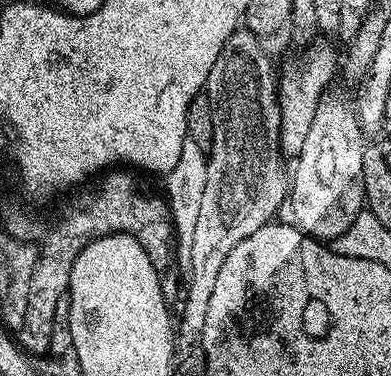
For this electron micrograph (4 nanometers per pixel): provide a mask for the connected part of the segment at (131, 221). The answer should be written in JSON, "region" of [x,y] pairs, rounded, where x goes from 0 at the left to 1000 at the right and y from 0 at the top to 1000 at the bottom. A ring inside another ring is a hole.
{"region":[[[322,449],[279,452],[251,497],[169,537],[146,566],[133,609],[105,638],[95,697],[74,745],[72,814],[59,851],[59,878],[43,910],[79,947],[97,949],[130,931],[136,870],[146,856],[148,806],[174,777],[179,721],[199,678],[228,644],[281,622],[332,622],[373,668],[376,686],[414,726],[437,707],[435,668],[445,654],[440,566],[422,527],[363,513],[345,471]]]}

